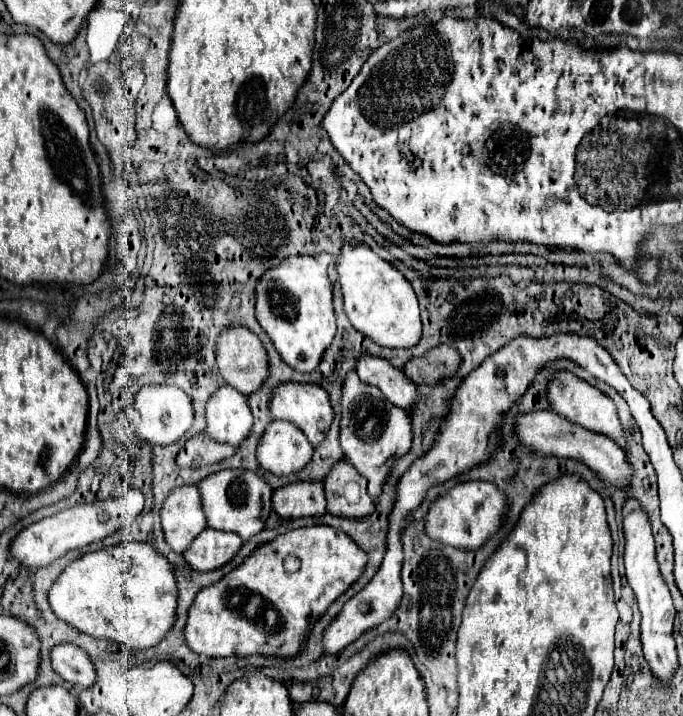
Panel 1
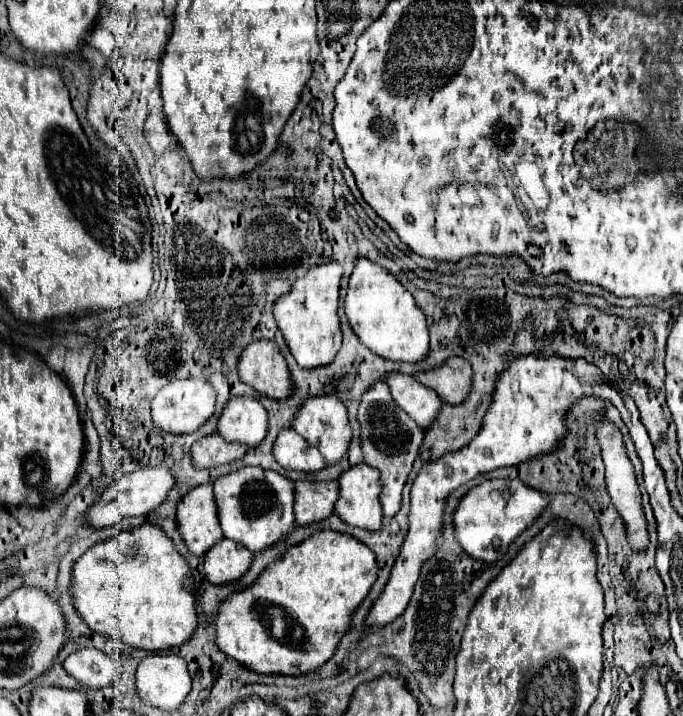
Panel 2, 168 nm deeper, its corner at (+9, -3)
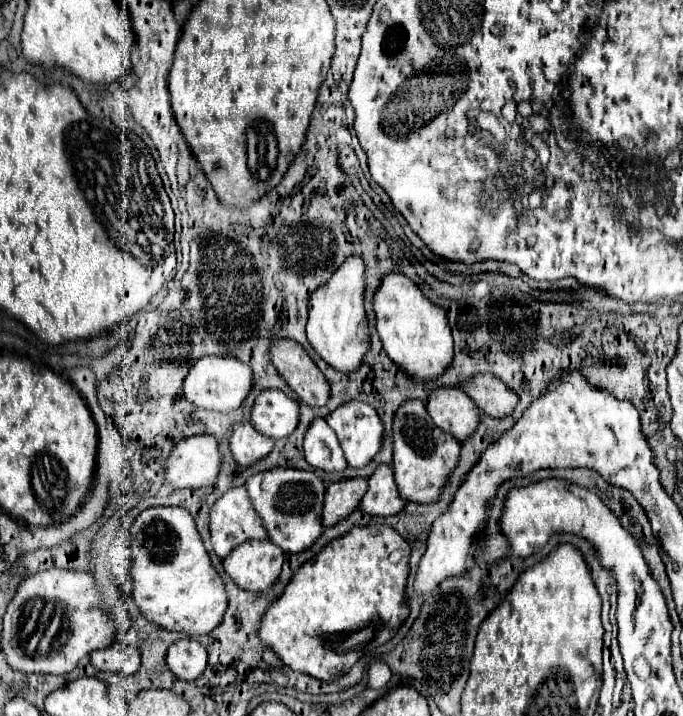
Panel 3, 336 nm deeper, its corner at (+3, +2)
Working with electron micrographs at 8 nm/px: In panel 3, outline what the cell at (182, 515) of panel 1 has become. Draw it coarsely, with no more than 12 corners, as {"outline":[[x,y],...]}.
{"outline":[[244,486],[210,510],[220,558],[240,542],[268,540]]}

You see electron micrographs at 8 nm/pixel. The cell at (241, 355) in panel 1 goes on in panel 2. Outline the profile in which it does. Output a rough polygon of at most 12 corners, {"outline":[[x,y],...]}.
{"outline":[[272,341],[246,345],[236,371],[266,397],[290,393],[288,367]]}

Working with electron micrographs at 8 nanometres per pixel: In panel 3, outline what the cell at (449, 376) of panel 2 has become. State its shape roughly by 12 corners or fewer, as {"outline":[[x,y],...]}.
{"outline":[[492,374],[458,388],[488,416],[506,418],[520,396]]}

